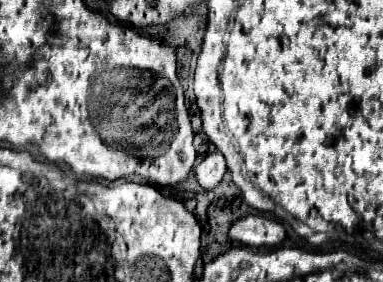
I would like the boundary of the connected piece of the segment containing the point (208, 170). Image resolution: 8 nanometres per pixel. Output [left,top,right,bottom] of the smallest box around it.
[195,151,227,191]

